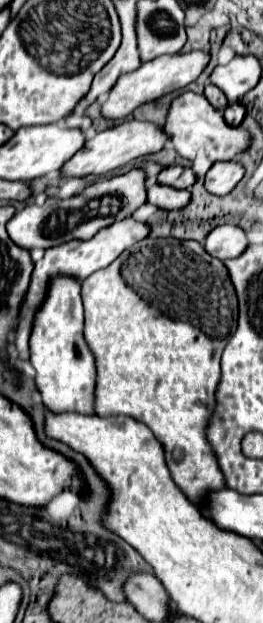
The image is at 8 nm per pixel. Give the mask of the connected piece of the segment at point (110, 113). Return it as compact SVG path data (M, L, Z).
M190 51L190 53L168 55L168 57L156 57L156 59L148 61L148 63L142 63L140 69L136 69L132 73L126 73L124 77L118 79L118 83L112 87L112 91L108 93L108 97L102 103L102 115L108 117L108 119L126 117L136 107L190 85L192 81L196 81L200 77L200 73L206 69L208 61L210 61L210 53Z

